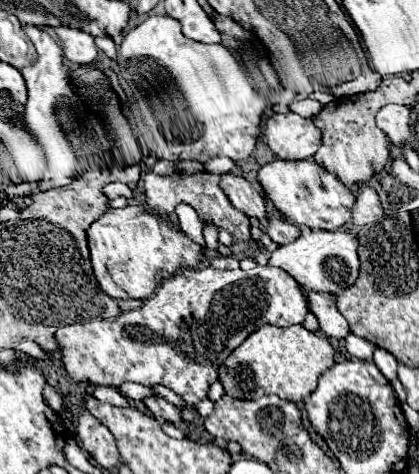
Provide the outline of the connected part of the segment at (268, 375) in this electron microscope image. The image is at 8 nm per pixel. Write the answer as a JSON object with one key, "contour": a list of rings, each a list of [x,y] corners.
{"contour":[[[262,325],[228,355],[220,367],[220,383],[228,395],[238,399],[258,399],[274,393],[282,399],[300,403],[300,399],[306,399],[314,391],[318,377],[332,365],[334,347],[326,337],[320,337],[302,325]]]}

